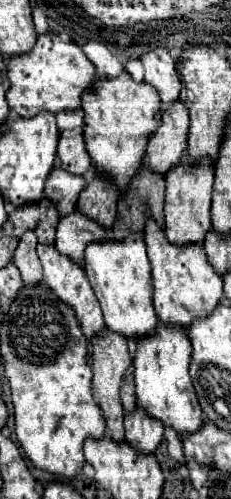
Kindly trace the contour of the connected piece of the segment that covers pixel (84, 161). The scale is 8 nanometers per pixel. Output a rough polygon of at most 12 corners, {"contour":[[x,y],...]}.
{"contour":[[63,130],[57,156],[61,168],[83,176],[91,170],[83,130]]}

